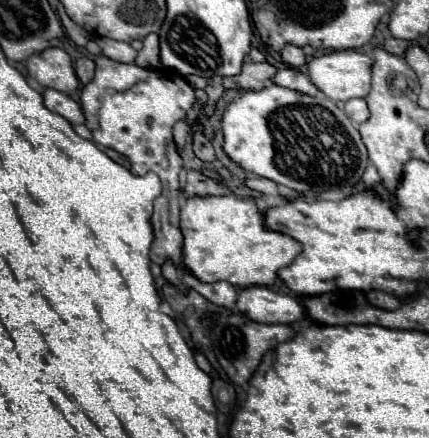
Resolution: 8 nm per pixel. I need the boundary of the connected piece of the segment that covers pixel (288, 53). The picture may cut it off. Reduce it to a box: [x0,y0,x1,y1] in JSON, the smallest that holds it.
[282,46,306,68]

